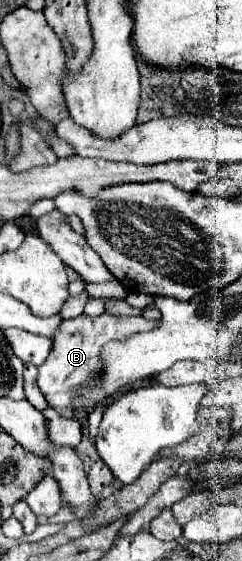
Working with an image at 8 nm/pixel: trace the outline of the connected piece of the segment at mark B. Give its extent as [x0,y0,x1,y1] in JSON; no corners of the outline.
[37,316,161,408]

